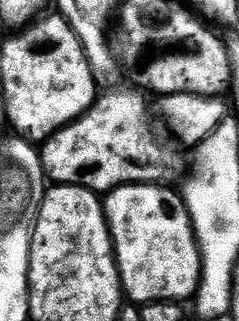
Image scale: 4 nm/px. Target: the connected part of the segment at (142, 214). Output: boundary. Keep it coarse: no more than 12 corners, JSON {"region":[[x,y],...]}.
{"region":[[179,192],[103,202],[129,302],[195,298],[202,262]]}

